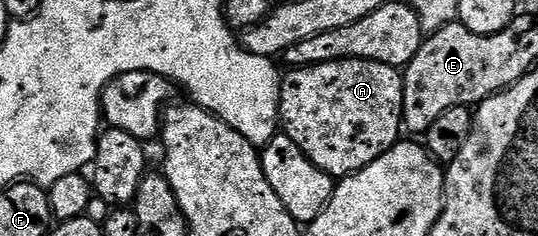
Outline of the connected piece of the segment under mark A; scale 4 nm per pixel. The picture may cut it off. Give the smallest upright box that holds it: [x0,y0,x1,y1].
[280,59,403,177]

